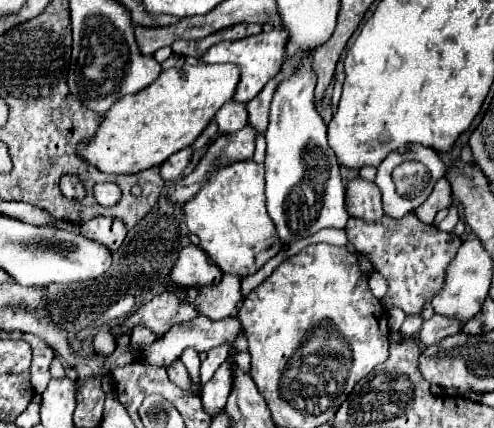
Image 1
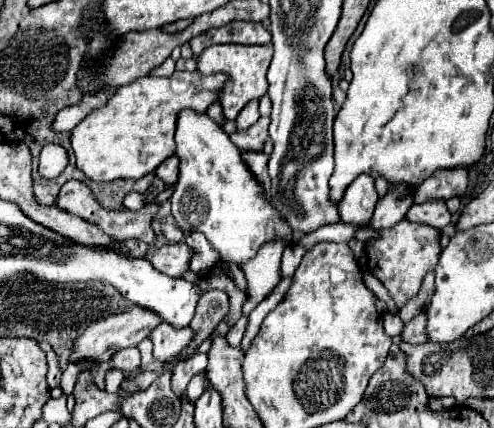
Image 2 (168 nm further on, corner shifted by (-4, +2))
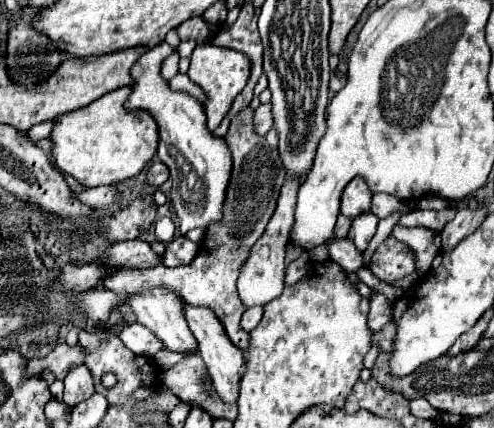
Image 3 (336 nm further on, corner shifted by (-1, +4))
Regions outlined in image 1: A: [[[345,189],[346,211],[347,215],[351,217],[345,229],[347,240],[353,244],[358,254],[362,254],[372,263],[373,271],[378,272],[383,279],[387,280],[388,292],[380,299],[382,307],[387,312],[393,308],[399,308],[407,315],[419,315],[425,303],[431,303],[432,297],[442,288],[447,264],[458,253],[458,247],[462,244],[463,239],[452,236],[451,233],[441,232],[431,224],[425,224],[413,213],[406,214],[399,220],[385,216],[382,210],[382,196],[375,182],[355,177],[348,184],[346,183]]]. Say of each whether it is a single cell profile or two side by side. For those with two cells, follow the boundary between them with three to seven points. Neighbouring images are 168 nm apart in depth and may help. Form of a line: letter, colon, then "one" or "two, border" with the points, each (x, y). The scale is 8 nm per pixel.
A: two, border (384, 215), (378, 220), (373, 221), (351, 217)

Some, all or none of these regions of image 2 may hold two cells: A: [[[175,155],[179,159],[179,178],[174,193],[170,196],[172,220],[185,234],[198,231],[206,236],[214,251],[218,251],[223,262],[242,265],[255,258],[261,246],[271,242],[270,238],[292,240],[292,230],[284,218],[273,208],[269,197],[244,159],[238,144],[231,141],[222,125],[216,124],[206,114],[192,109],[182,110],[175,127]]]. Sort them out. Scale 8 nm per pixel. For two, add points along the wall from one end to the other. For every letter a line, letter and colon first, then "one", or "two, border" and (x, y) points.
A: one

